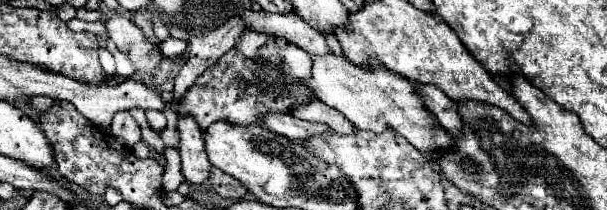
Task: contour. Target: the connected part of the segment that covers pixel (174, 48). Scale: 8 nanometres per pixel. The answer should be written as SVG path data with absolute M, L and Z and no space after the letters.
M168 38L166 42L160 42L160 52L164 56L174 57L183 54L188 43L184 40L176 40L176 38Z

